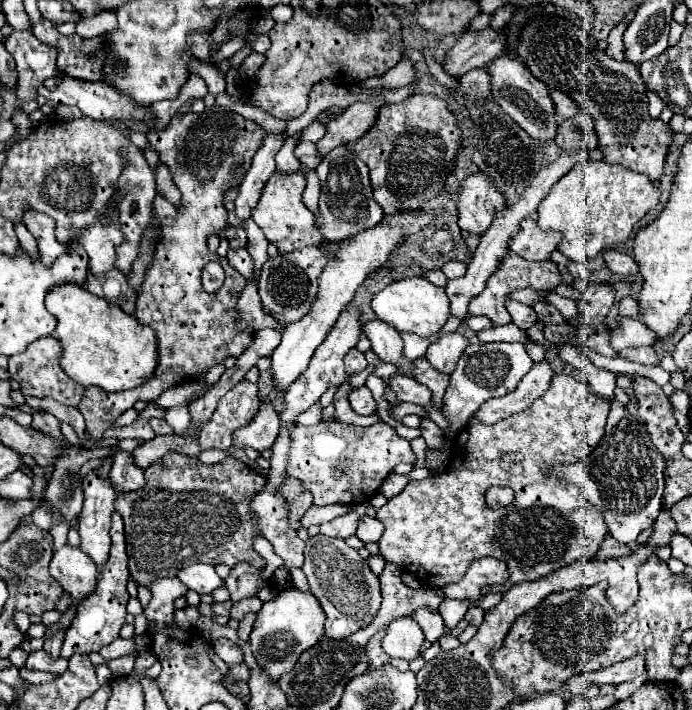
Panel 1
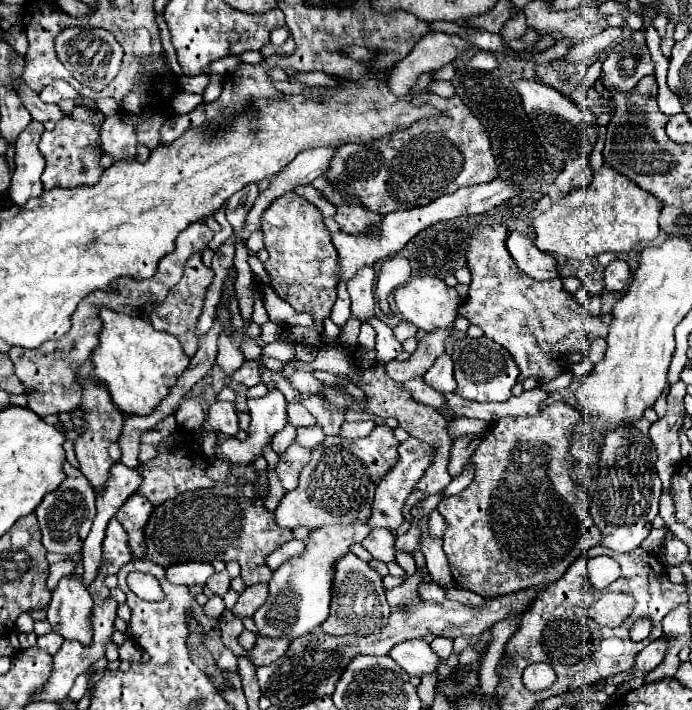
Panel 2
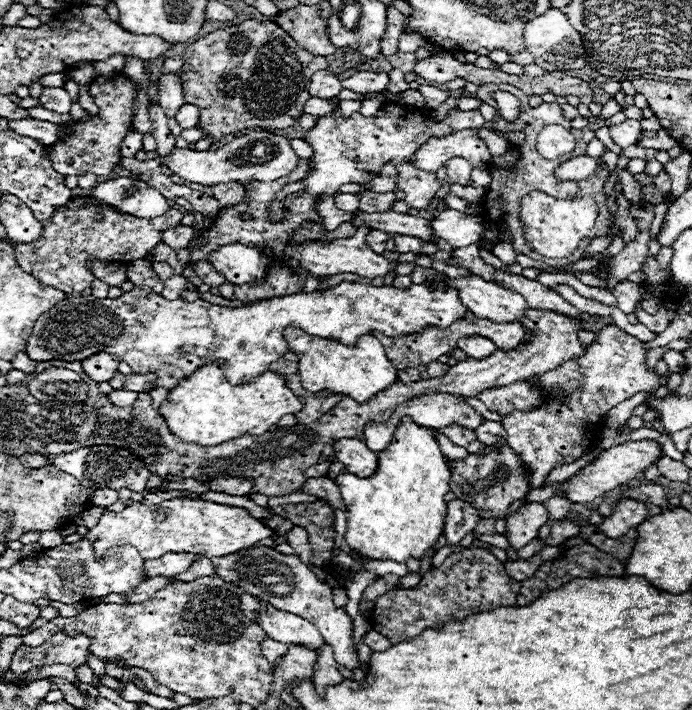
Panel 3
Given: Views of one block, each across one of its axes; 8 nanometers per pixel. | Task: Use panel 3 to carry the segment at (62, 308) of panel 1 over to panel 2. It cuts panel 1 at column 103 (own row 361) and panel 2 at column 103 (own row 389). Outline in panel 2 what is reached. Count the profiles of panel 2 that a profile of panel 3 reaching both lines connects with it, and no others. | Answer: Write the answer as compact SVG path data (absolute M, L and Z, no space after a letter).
M106 306L98 308L98 318L102 320L100 342L92 350L92 370L90 376L106 386L112 396L112 402L126 414L150 414L160 400L166 396L168 388L174 386L174 380L186 370L190 358L184 354L180 342L166 334L152 328L150 322L114 312Z

